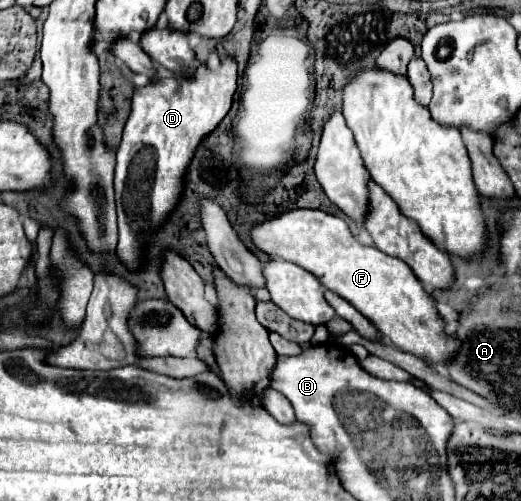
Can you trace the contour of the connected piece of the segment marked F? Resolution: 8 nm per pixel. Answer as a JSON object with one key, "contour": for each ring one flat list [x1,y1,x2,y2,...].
{"contour":[[313,208,287,210,253,226,251,242,261,252,311,272,327,290,359,308,399,350,429,358,439,370,443,370,445,362,457,352,459,342,445,334,445,322,435,310,431,294,423,290,411,268,375,246,361,244,343,218]]}

